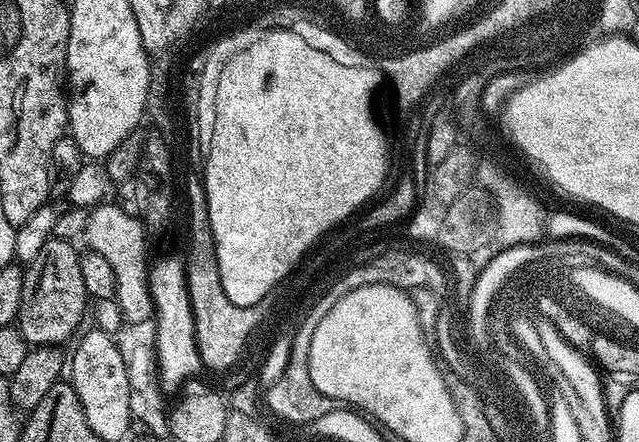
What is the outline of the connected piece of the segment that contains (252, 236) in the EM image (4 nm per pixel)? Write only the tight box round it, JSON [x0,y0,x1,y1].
[209,28,389,306]

